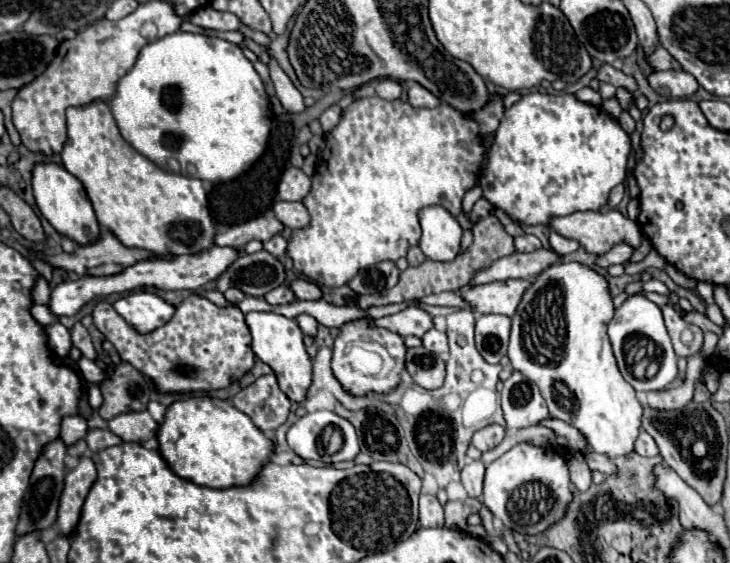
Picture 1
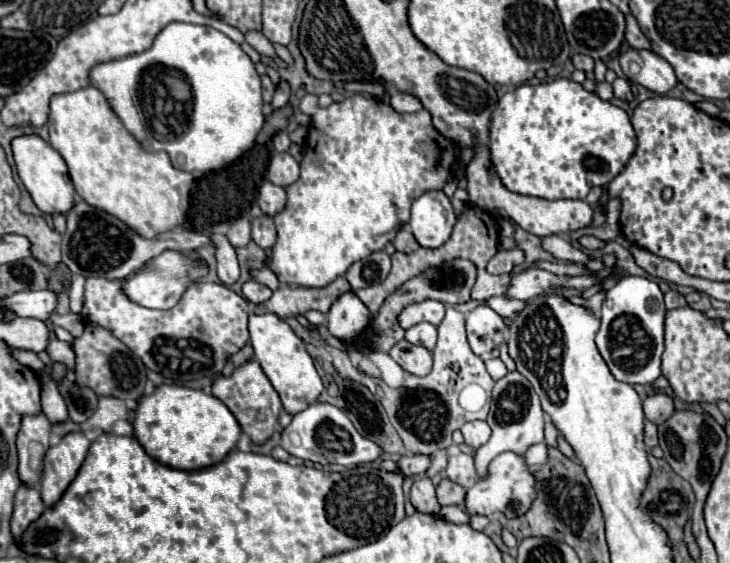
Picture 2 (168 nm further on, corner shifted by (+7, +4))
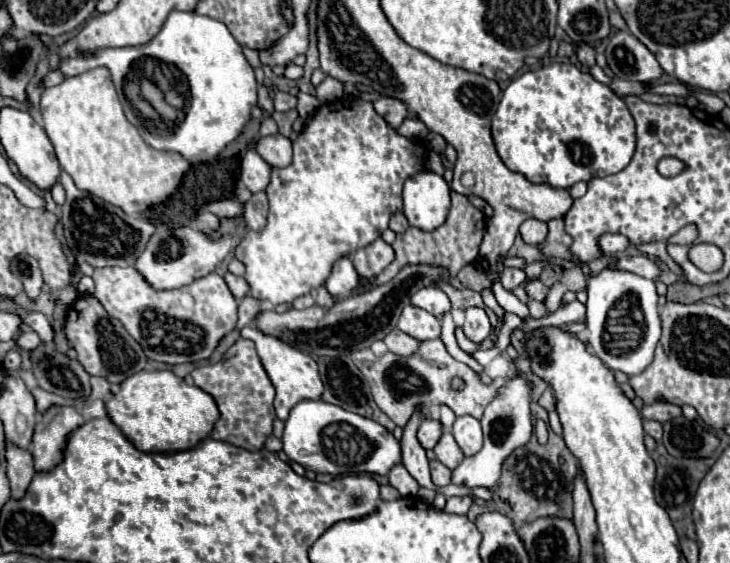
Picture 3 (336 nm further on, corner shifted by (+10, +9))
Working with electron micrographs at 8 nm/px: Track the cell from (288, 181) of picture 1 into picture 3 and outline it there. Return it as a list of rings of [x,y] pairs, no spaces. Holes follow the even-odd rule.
[[[280,132],[272,136],[264,136],[256,142],[256,152],[274,168],[282,168],[290,164],[292,158],[292,142]]]

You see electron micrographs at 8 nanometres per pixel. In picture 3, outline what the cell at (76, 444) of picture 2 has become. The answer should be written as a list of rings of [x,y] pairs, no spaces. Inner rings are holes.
[[[50,406],[40,422],[36,422],[32,436],[32,456],[36,470],[46,470],[58,462],[62,446],[66,446],[66,434],[84,424],[82,414],[74,406]]]

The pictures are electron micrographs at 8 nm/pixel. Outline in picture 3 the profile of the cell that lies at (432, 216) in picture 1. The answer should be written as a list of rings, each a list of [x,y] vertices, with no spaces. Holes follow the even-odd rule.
[[[418,172],[404,182],[402,212],[410,226],[420,230],[436,230],[450,210],[450,186],[434,172]]]

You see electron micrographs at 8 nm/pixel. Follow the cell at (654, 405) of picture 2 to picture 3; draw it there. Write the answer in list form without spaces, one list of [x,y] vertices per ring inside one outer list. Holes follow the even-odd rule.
[[[656,402],[656,404],[646,404],[640,410],[644,420],[658,420],[658,422],[668,422],[676,416],[682,416],[682,408],[676,404],[666,404],[666,402]]]

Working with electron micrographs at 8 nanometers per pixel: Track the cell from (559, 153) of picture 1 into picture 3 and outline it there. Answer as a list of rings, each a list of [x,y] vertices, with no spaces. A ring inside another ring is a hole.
[[[562,62],[528,70],[510,82],[510,86],[502,92],[502,100],[492,118],[492,138],[498,156],[510,170],[524,174],[530,182],[554,188],[570,188],[580,180],[588,182],[596,176],[608,176],[624,170],[634,156],[636,146],[634,118],[624,100],[606,84],[594,80],[592,74],[584,74],[576,66]]]

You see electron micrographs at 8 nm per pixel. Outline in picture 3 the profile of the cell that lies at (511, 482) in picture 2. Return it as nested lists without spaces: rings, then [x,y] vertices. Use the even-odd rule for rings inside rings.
[[[454,496],[454,498],[448,498],[446,500],[446,506],[444,506],[444,512],[450,512],[450,514],[466,514],[468,508],[472,504],[472,498],[470,496]]]

